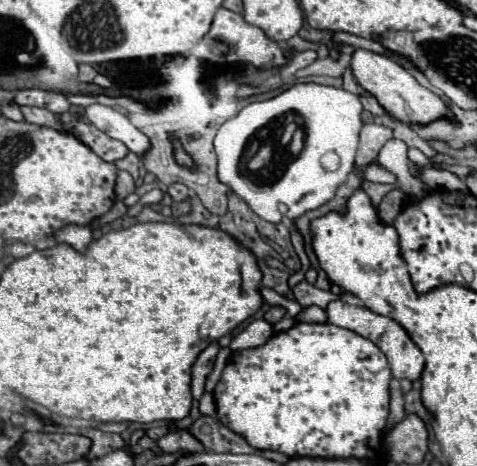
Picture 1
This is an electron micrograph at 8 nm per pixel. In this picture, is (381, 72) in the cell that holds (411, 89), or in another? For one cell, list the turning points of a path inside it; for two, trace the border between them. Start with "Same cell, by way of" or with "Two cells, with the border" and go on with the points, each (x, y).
Same cell, by way of (380, 79)

